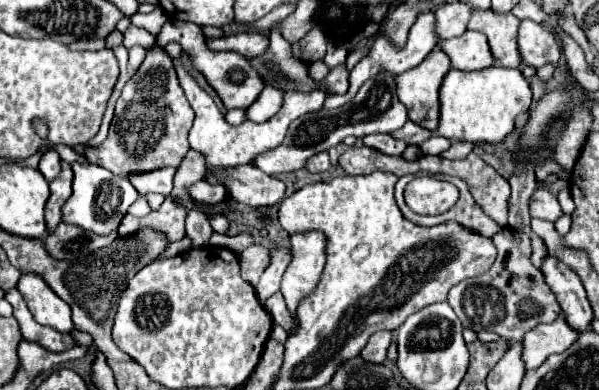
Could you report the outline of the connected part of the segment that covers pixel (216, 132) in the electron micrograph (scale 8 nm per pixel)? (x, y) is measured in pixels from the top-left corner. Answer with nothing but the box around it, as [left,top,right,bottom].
[165,42,326,186]

